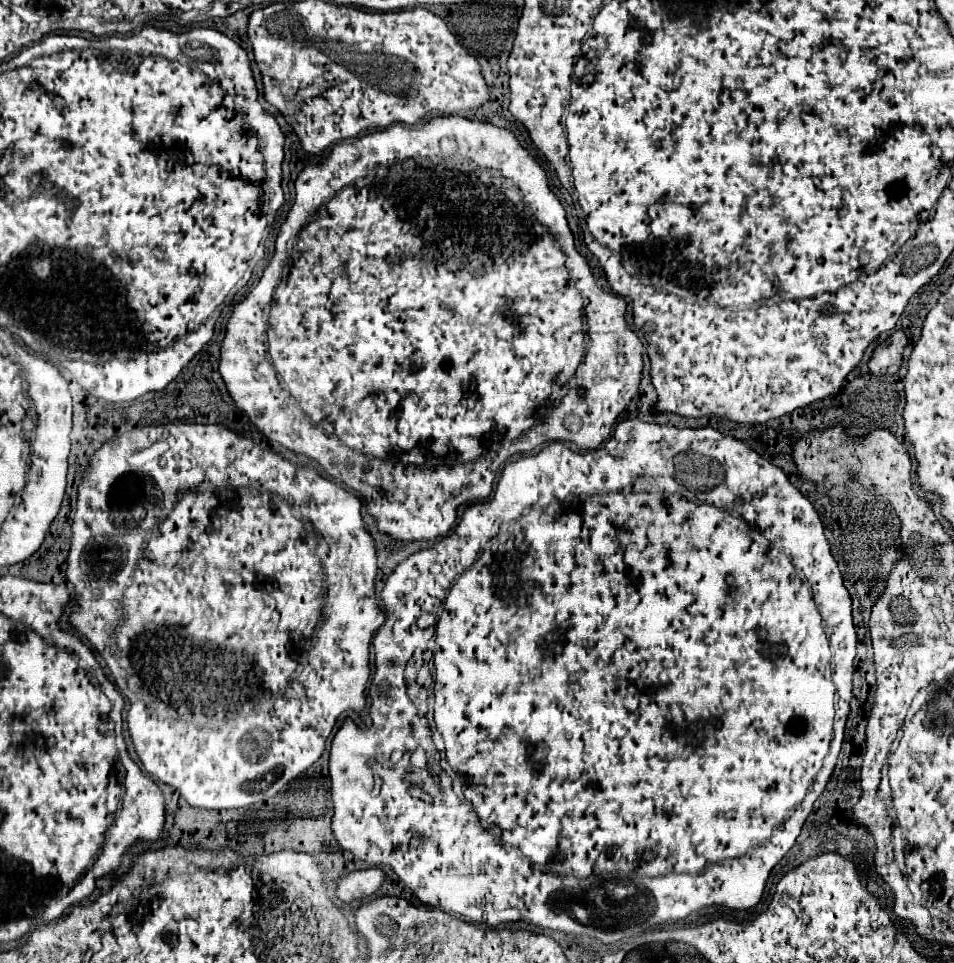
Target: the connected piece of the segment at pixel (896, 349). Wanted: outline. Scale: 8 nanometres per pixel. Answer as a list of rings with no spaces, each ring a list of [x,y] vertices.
[[[896,330],[886,340],[882,340],[868,362],[872,374],[896,374],[902,364],[902,350],[908,344],[908,338],[902,330]]]

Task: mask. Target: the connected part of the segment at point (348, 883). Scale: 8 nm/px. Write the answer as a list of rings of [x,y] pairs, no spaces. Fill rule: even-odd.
[[[378,868],[350,872],[338,880],[336,898],[340,898],[342,902],[352,902],[364,896],[372,896],[382,886],[382,882],[384,882],[384,874]]]

